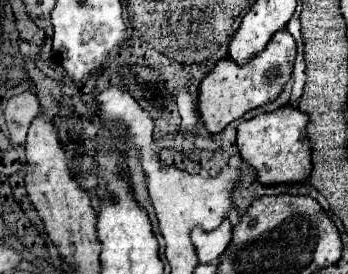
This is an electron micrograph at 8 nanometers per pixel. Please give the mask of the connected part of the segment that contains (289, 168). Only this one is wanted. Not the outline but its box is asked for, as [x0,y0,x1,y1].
[238,106,312,184]

